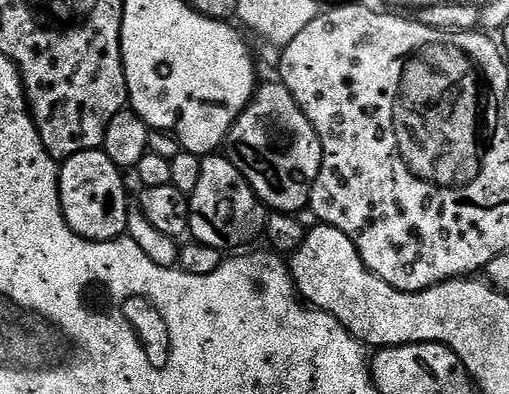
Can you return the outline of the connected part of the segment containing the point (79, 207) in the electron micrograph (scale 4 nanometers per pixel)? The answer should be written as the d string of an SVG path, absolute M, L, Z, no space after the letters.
M104 150L83 151L63 160L60 167L60 204L64 220L75 235L105 243L121 238L128 229L128 191L124 188L121 168L110 161Z

